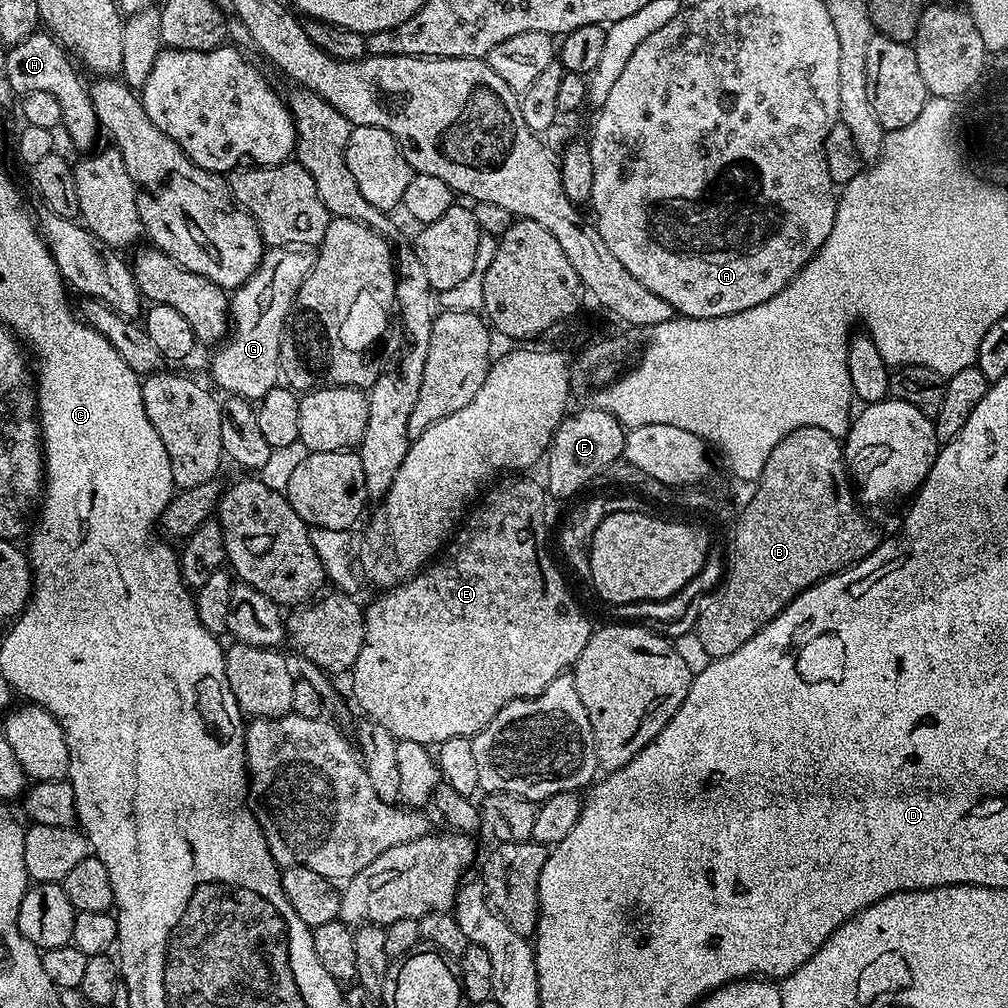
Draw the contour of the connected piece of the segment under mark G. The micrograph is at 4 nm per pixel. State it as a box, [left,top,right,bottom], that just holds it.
[212,248,316,402]

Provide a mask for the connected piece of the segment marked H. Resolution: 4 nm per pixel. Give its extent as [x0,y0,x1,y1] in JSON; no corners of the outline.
[5,30,102,150]

